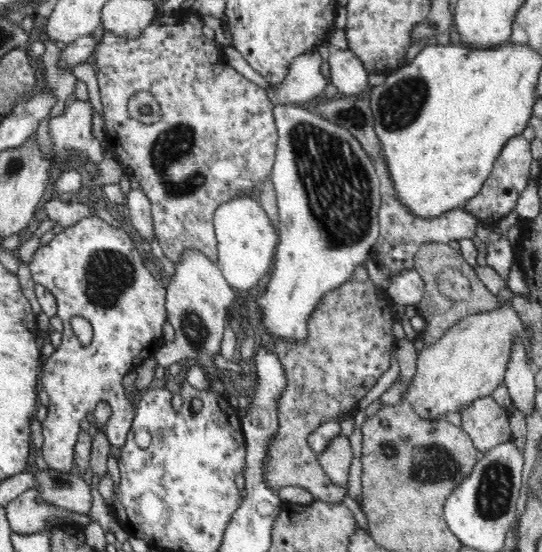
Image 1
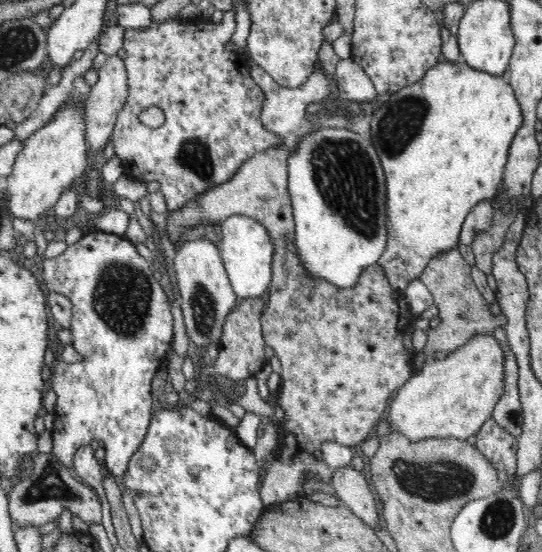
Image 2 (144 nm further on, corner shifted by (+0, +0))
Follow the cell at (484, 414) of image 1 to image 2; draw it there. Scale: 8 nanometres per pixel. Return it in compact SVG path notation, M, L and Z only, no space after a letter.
M488 418L484 422L484 426L480 428L480 432L476 434L476 440L478 440L478 450L496 468L496 472L516 476L516 472L518 472L518 442L516 442L516 438L512 438L492 418Z

